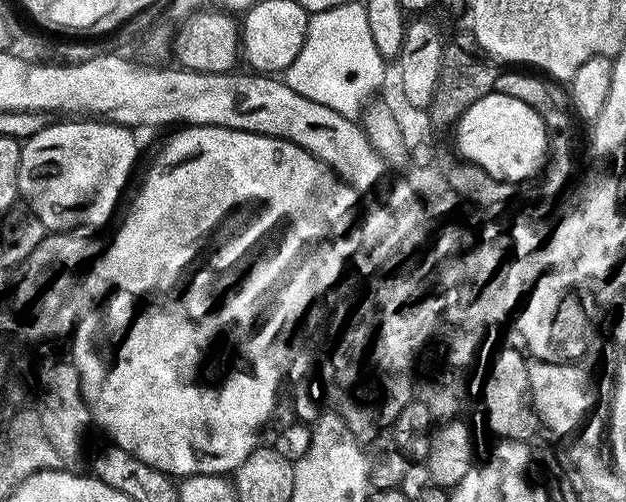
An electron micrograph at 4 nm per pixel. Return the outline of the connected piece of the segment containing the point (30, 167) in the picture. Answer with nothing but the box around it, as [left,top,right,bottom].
[18,118,138,230]

